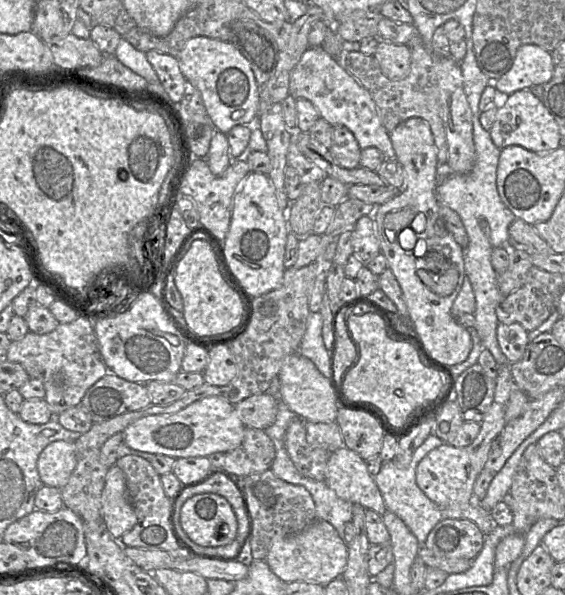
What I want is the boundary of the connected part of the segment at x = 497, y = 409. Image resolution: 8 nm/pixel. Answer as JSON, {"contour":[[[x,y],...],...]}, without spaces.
{"contour":[[[500,364],[497,369],[494,399],[480,423],[481,429],[475,440],[462,448],[443,444],[431,450],[417,464],[415,479],[418,487],[440,508],[463,506],[474,500],[480,501],[485,497],[495,473],[491,473],[484,467],[494,442],[506,424],[506,405],[513,388],[514,380],[510,367]]]}

